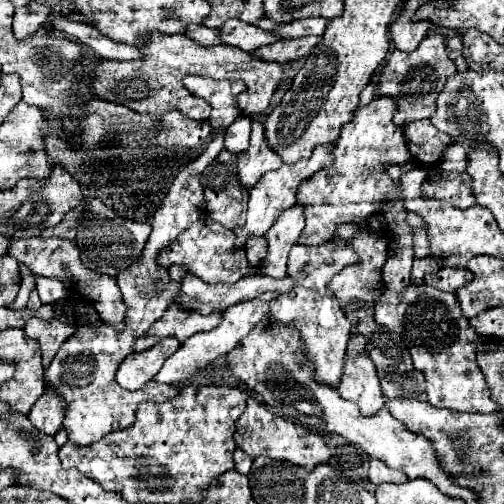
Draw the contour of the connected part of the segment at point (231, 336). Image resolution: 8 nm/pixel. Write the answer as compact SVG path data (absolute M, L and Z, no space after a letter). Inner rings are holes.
M258 297L258 299L254 299L254 301L242 301L236 303L236 305L232 305L232 307L228 307L228 309L224 311L222 321L218 323L218 327L214 327L212 331L206 331L206 333L196 333L196 335L192 335L186 343L182 343L182 347L180 347L172 357L166 359L164 367L162 367L160 373L156 375L156 381L158 381L158 383L184 383L186 379L194 377L198 371L206 369L206 367L208 367L212 361L216 361L218 357L228 355L228 353L252 331L252 327L254 327L262 317L266 317L268 314L269 304L264 301L262 297Z

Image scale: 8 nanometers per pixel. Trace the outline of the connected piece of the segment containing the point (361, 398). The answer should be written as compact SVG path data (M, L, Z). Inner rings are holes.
M358 353L356 357L346 355L344 363L344 373L338 385L340 397L354 401L364 415L374 415L384 407L386 397L382 395L372 359L366 353Z

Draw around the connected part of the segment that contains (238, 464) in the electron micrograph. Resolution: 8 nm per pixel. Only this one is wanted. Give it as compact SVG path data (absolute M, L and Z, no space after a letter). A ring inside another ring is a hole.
M239 448L234 450L234 469L236 469L238 473L242 473L242 475L248 475L248 473L250 473L250 465L252 465L252 457L241 452L243 451Z

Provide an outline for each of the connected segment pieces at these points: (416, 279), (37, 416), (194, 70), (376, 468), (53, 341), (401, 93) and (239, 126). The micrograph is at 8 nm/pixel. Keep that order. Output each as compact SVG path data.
M424 257L424 259L414 259L414 267L412 267L412 283L422 283L426 273L438 271L438 265L432 257Z
M48 389L32 407L28 419L40 433L56 435L64 419L64 401L52 389Z
M228 19L218 31L220 31L222 43L226 45L202 47L196 41L188 39L186 35L164 37L164 33L154 33L152 37L148 37L148 41L144 41L144 45L138 45L138 49L144 53L144 61L124 61L124 63L108 61L108 59L98 61L94 71L90 73L92 89L96 97L100 97L102 101L126 105L128 109L136 113L152 115L154 119L164 117L172 109L178 109L180 113L192 119L206 121L212 111L210 105L202 101L200 97L190 95L188 89L182 85L182 77L190 73L190 75L202 75L210 79L242 79L248 85L248 89L238 95L236 103L240 111L244 115L266 111L280 83L282 67L278 63L264 63L260 59L254 59L250 53L244 53L244 51L254 51L262 45L270 45L278 41L278 37L270 31L262 31L250 23L236 21L236 19Z
M372 459L372 461L370 461L370 481L372 481L374 485L400 483L400 481L408 481L408 475L390 469L386 463L382 463L382 461L378 461L378 459Z
M32 317L32 319L28 319L24 333L40 343L42 363L48 365L54 359L56 351L62 347L62 343L70 335L74 335L74 329L72 329L72 325L68 325L68 321L60 321L60 317L50 319L50 321L42 321L42 319Z
M426 35L416 51L404 53L394 51L386 65L380 71L378 79L378 97L398 97L396 99L396 115L394 125L404 129L408 123L416 119L428 119L436 111L436 97L446 85L448 77L456 73L454 61L450 61L446 53L446 45L442 35Z
M238 117L224 135L224 147L230 153L244 153L244 149L248 149L248 141L250 141L250 119L248 117Z

